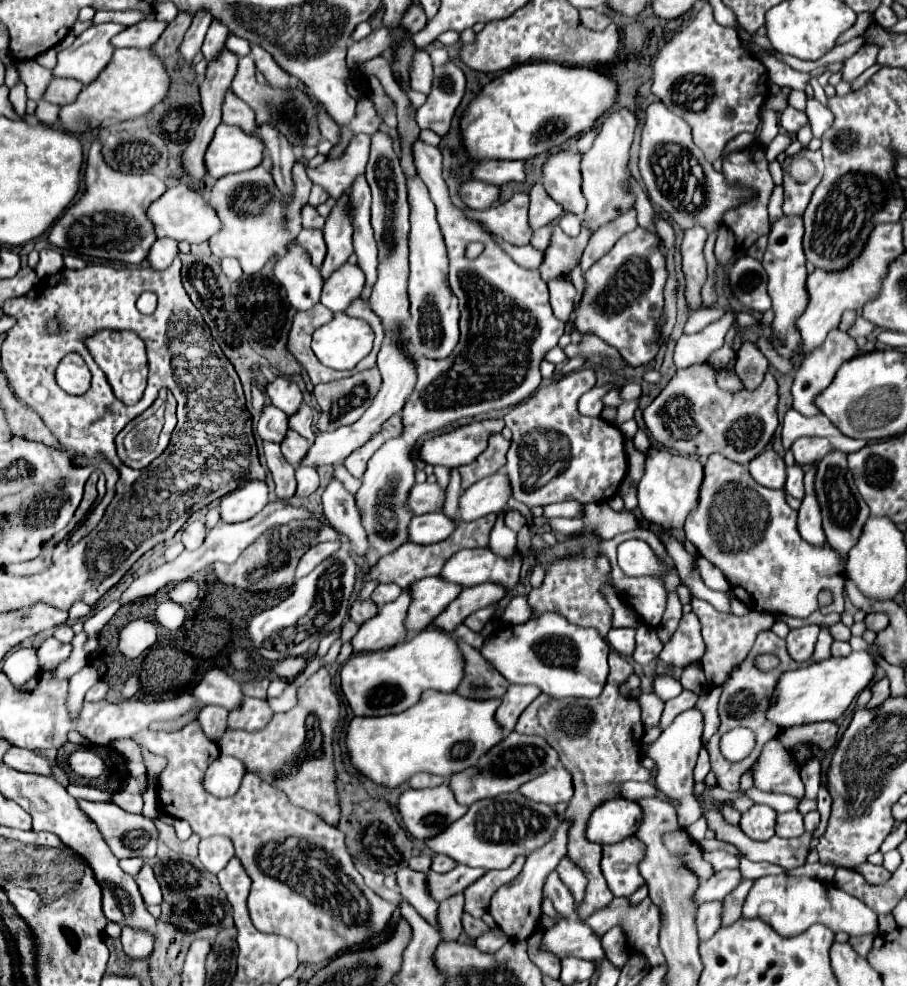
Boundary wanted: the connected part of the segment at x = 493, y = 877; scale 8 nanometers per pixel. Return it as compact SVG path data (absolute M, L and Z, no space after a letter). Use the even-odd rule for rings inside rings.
M517 856L515 862L507 870L489 870L483 878L479 878L475 884L471 884L465 894L465 912L469 912L475 918L481 918L487 912L489 900L495 894L497 888L511 882L523 868L525 858Z

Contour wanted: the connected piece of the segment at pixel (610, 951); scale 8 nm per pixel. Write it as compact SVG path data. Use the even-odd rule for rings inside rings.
M613 926L613 928L603 936L603 946L605 946L605 950L607 950L607 958L621 968L621 966L625 964L625 960L627 960L625 936L623 936L621 926Z

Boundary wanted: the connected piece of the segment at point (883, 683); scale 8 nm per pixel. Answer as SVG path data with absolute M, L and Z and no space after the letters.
M881 678L877 682L871 682L871 700L869 700L869 708L875 708L879 706L887 696L889 696L889 680L887 678Z

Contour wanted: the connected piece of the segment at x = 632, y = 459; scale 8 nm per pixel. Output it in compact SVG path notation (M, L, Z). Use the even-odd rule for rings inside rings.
M627 440L625 442L625 450L627 450L627 462L629 462L629 476L635 482L639 482L639 478L641 478L641 466L643 466L645 456L641 454L641 450L637 450L633 446L633 440Z

